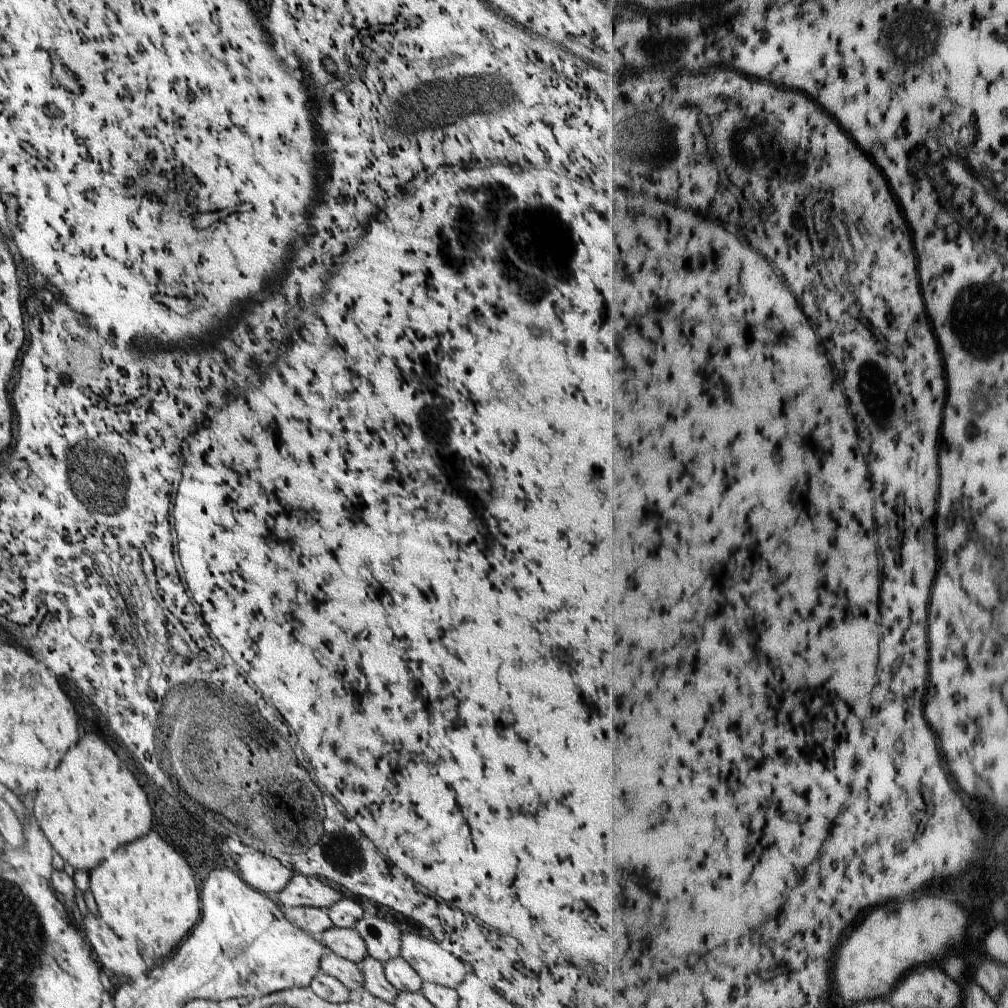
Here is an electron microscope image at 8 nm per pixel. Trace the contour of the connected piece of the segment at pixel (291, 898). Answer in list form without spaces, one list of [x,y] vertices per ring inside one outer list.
[[[301,873],[293,874],[286,888],[273,898],[280,906],[324,908],[330,908],[332,904],[343,899],[342,894],[331,885]]]

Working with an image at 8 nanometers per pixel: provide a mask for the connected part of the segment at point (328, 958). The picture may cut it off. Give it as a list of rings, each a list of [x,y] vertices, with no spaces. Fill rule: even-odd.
[[[328,950],[320,960],[320,969],[336,980],[340,980],[350,991],[359,989],[364,984],[364,974],[362,974],[357,963],[339,957]]]

